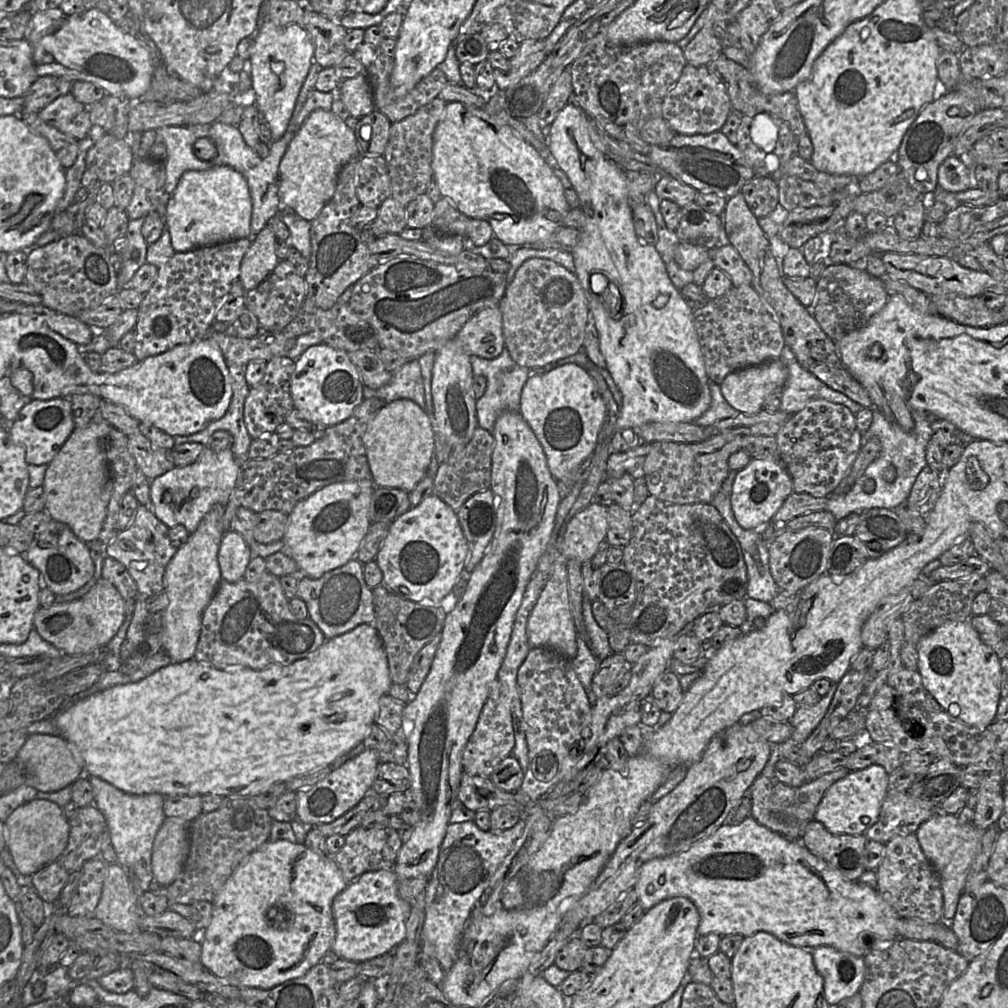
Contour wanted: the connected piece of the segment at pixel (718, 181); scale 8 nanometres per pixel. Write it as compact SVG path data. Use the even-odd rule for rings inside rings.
M722 131L708 135L677 133L667 144L650 145L648 157L668 174L698 192L716 193L726 199L740 192L742 186L756 176L741 150Z

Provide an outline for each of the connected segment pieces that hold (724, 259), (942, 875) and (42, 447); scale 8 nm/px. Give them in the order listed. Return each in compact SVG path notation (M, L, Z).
M729 242L710 250L710 258L715 267L723 270L731 279L732 286L751 285L752 272L740 254Z
M941 807L934 815L920 825L916 831L921 849L937 873L942 895L943 910L941 922L951 922L955 916L958 901L964 892L964 884L972 862L981 850L984 832L973 824L961 824L957 815L943 813Z
M53 398L34 400L25 405L8 433L14 443L24 446L27 464L49 465L74 429L70 399Z

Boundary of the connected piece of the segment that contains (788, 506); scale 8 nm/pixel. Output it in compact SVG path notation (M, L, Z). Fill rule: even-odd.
M793 492L785 499L770 522L777 527L782 527L782 524L798 516L826 510L827 501L827 497L814 497L808 493Z

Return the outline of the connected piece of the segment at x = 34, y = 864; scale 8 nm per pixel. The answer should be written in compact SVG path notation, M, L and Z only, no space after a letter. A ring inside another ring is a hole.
M32 800L17 807L4 822L7 848L18 871L30 878L44 866L57 861L69 838L69 824L62 808L49 800Z

